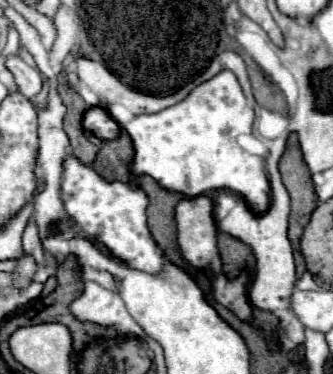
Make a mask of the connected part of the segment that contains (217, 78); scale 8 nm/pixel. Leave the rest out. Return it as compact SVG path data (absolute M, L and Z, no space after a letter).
M224 69L194 87L180 103L158 113L140 115L122 129L132 137L136 149L134 173L146 173L162 187L188 197L228 189L242 195L252 211L262 213L268 209L270 193L264 167L268 155L250 155L238 145L238 135L252 133L252 123L254 109L248 105L234 73Z

